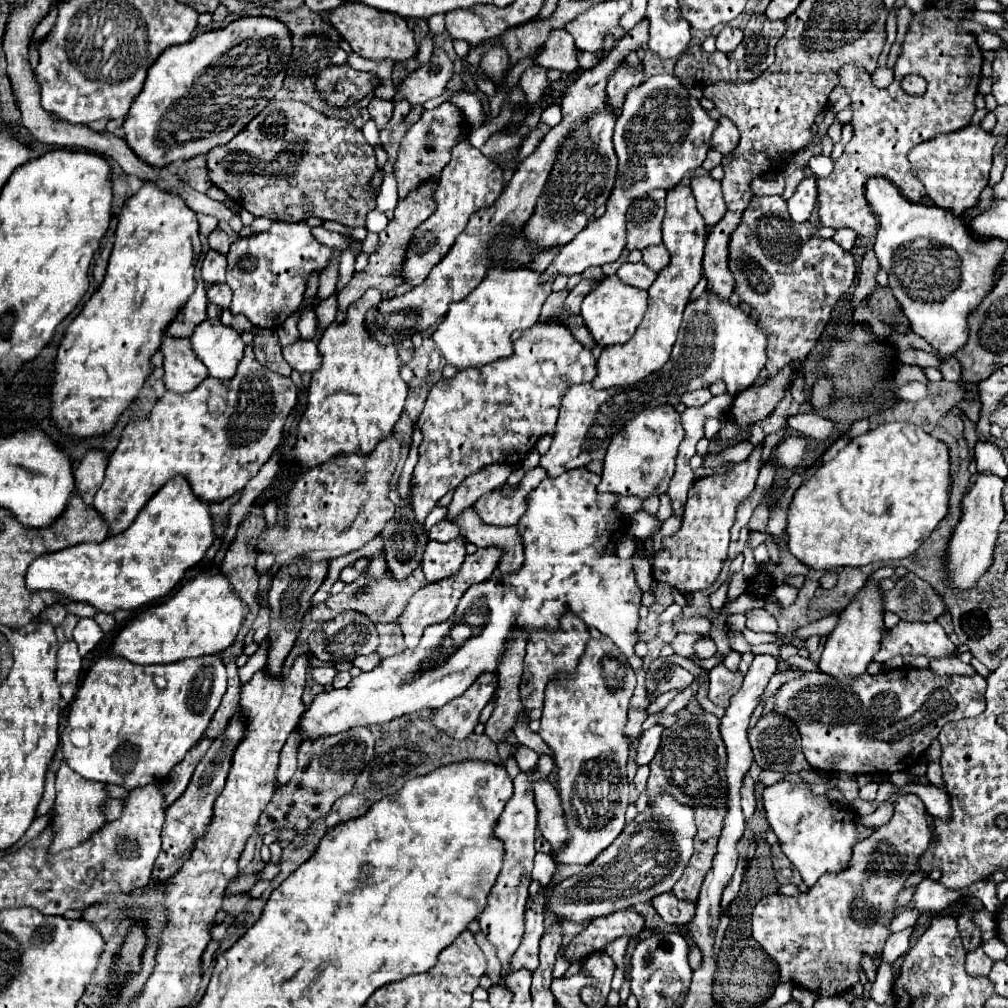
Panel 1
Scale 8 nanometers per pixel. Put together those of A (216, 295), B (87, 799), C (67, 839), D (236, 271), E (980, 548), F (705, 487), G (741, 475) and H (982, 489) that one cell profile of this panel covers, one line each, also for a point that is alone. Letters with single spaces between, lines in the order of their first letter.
A
B C
D
E H
F G

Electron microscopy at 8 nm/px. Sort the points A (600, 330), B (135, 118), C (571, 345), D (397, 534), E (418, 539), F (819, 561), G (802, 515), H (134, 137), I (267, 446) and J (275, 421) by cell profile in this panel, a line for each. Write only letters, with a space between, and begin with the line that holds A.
A
B H
C
D E
F G
I J

